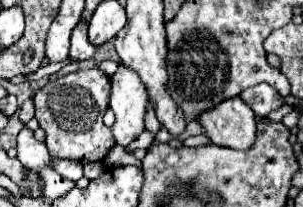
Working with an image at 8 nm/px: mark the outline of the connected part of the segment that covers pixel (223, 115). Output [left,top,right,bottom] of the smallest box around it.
[198,96,256,150]

